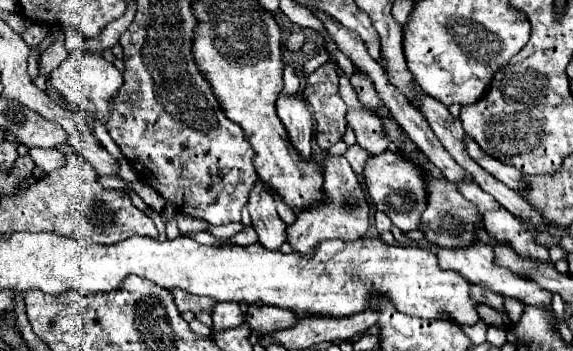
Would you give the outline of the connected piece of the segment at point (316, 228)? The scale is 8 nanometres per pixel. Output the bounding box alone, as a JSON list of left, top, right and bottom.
[287,156,369,256]

